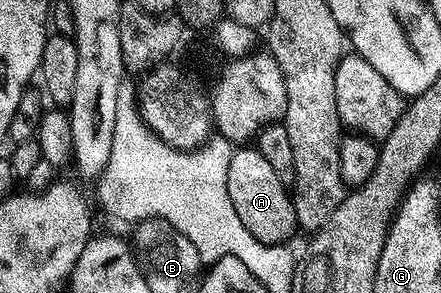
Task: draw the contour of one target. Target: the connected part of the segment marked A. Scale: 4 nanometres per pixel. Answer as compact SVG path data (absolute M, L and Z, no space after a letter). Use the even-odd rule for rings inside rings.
M244 145L233 150L230 169L226 173L226 189L230 189L230 201L234 201L234 213L238 213L242 225L246 225L246 229L250 229L250 233L268 247L287 244L288 238L298 231L289 188L280 180L278 173L274 173L274 165L270 165L255 146Z

